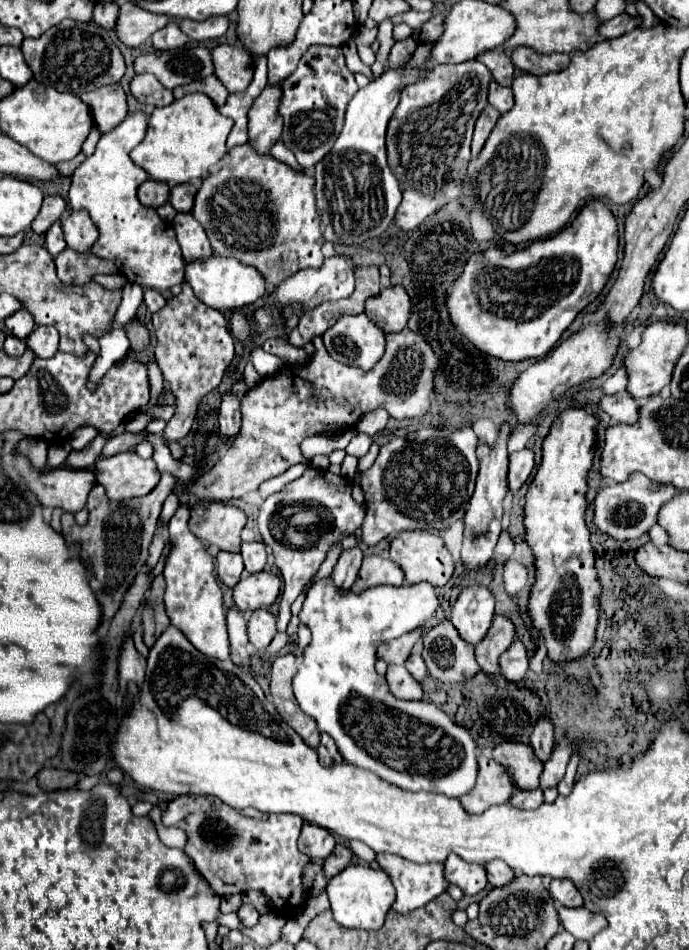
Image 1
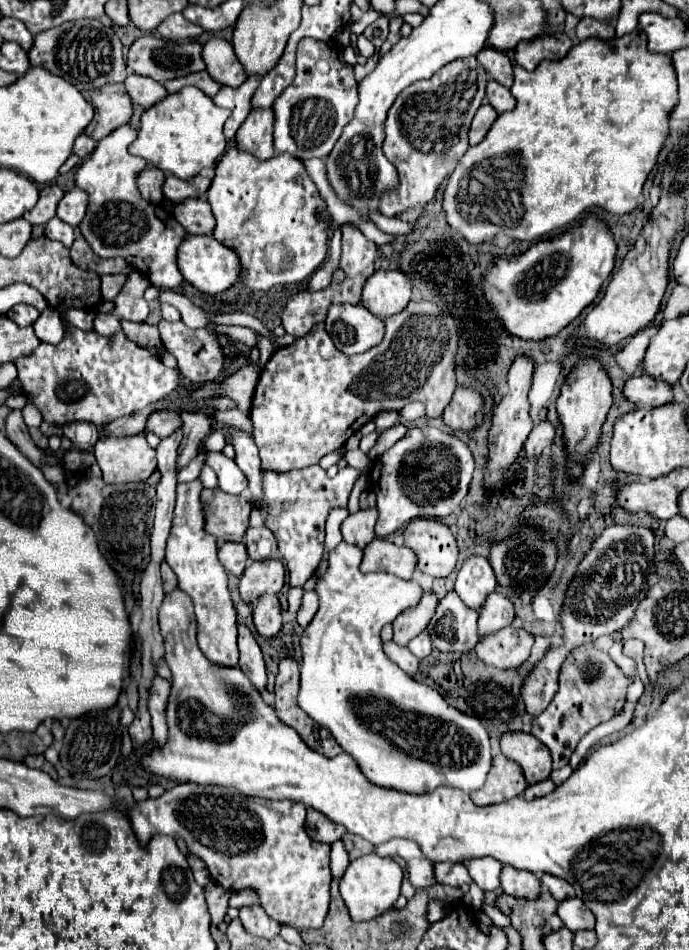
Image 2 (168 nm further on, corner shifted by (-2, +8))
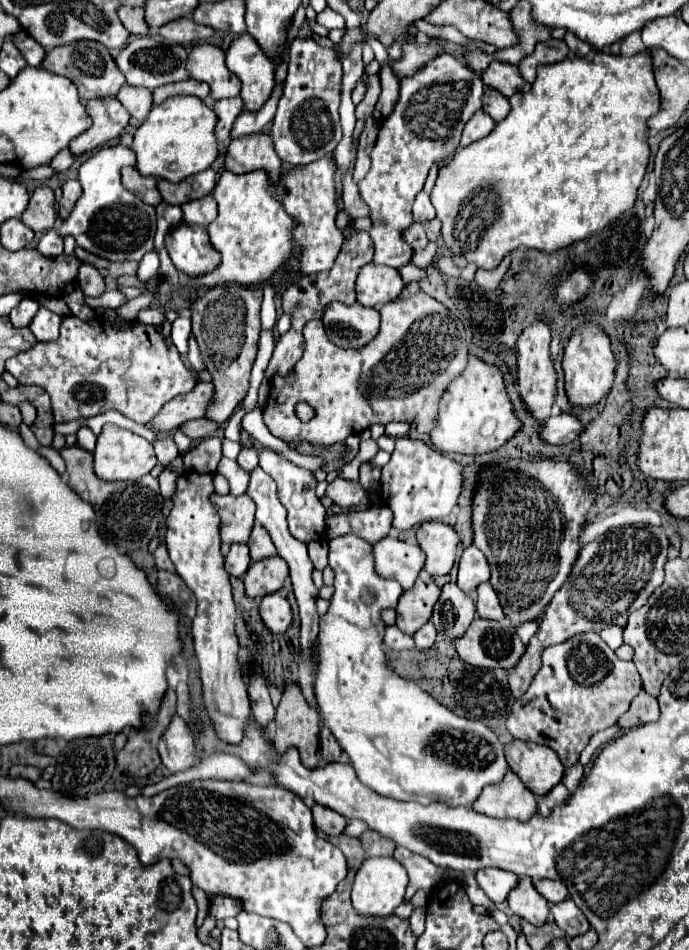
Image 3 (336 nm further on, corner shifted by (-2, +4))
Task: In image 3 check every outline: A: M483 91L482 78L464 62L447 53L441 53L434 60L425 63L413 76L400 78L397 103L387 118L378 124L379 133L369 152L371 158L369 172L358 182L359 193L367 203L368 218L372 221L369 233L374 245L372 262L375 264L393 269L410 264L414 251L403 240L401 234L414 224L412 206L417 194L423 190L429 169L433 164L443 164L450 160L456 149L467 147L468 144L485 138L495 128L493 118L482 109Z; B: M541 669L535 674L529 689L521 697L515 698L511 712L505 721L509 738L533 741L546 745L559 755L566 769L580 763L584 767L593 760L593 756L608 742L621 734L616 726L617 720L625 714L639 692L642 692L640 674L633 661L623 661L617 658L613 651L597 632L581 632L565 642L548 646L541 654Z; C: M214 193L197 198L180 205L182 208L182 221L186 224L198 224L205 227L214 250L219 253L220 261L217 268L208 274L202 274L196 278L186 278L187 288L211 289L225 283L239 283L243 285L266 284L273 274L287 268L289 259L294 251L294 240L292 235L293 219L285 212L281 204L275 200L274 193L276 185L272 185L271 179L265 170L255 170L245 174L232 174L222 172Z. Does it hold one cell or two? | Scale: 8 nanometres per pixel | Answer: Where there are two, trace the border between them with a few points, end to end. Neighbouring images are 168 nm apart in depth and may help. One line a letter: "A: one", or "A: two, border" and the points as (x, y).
A: two, border (481, 109), (464, 124), (459, 140), (460, 146)
B: two, border (615, 725), (613, 724), (598, 731), (589, 740), (580, 752), (579, 762)
C: two, border (214, 193), (213, 196), (217, 204), (216, 215), (207, 228)

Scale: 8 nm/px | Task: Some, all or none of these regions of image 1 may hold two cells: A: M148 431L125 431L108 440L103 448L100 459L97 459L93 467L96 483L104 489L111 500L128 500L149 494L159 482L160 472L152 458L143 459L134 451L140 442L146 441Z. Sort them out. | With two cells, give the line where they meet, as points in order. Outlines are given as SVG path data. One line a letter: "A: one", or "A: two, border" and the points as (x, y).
A: two, border (133, 451), (117, 452), (100, 458)

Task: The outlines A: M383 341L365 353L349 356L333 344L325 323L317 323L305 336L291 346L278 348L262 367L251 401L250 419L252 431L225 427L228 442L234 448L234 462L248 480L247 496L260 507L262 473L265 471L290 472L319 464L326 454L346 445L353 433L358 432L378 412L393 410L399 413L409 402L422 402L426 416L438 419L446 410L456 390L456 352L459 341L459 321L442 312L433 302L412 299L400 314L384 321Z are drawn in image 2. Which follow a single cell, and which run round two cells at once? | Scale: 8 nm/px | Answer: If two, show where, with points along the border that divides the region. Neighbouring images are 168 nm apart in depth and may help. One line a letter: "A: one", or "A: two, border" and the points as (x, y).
A: two, border (253, 432), (253, 441), (257, 447), (260, 460), (259, 465), (262, 472)

